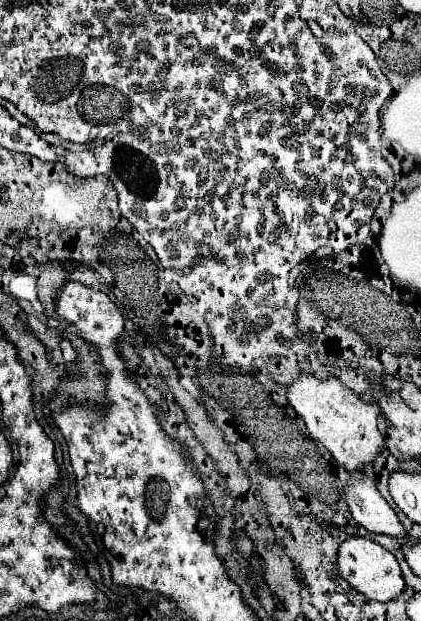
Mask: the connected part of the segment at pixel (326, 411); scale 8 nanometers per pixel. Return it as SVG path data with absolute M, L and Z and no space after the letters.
M302 373L298 381L288 387L288 401L304 419L312 439L322 443L346 471L364 471L386 447L386 435L378 429L380 407L354 395L334 375L326 381L318 381L314 375Z

